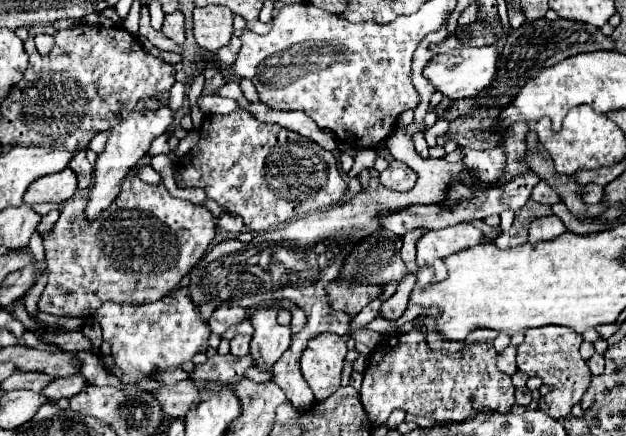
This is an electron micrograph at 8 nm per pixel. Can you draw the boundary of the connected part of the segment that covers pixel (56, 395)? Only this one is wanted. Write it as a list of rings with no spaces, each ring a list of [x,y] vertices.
[[[73,375],[73,379],[53,379],[41,395],[49,395],[49,401],[59,401],[63,397],[75,397],[81,389],[85,387],[85,377],[83,375]]]

